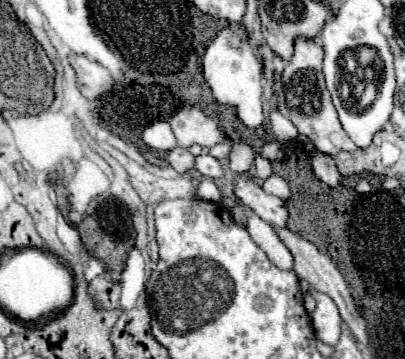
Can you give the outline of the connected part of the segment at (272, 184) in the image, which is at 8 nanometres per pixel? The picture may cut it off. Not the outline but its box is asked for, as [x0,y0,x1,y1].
[262,176,290,200]

